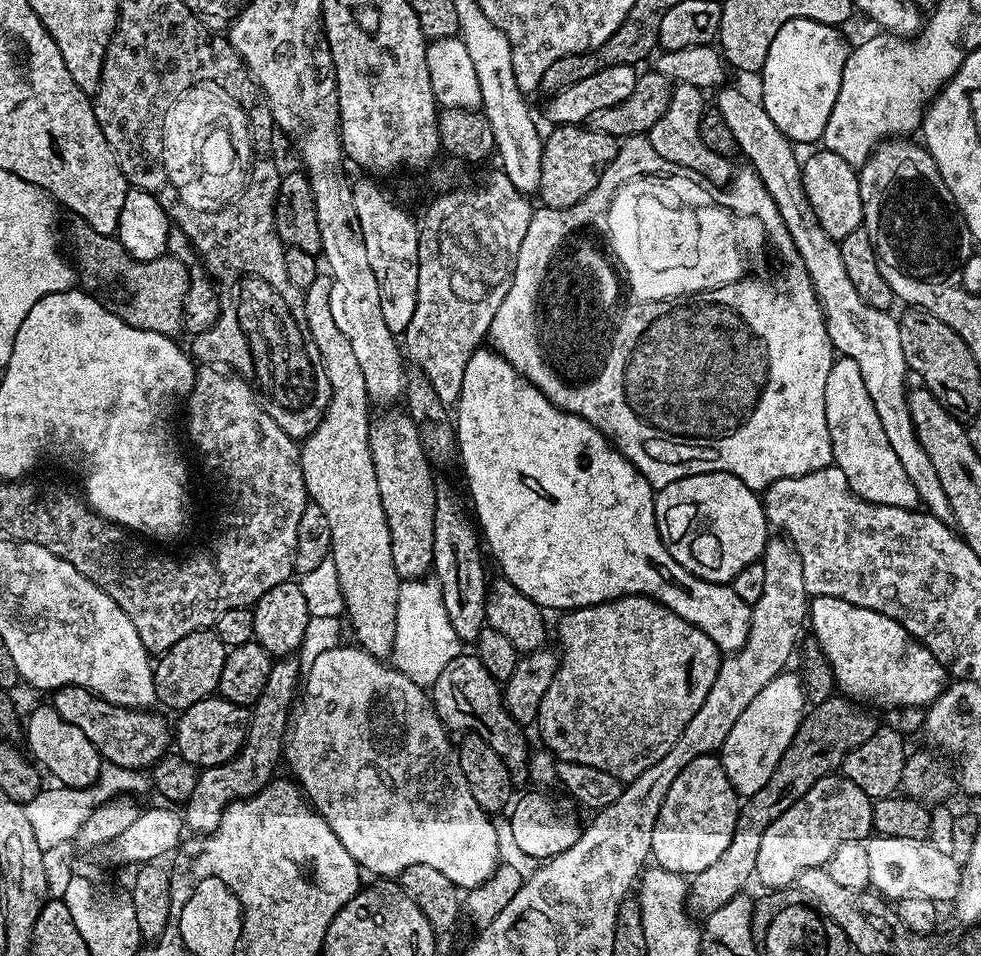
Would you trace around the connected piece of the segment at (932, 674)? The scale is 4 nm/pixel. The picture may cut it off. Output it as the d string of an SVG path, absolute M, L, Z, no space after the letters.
M814 596L810 600L806 620L810 625L811 635L815 636L832 664L837 689L847 699L853 702L873 700L876 704L897 704L900 708L924 710L943 694L946 687L944 667L940 665L938 658L934 658L934 654L926 645L914 639L894 618L869 608L854 606L842 598Z

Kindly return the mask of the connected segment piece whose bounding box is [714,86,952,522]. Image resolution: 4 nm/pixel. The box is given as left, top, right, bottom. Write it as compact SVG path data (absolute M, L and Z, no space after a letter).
M721 87L715 93L715 111L722 114L726 126L730 126L730 132L734 134L737 149L741 153L744 151L750 168L760 176L762 186L770 192L786 229L794 240L794 246L802 254L802 262L806 262L806 270L820 303L826 322L826 334L833 349L840 356L858 362L862 382L866 382L866 394L870 394L870 402L874 402L874 410L878 410L878 422L882 422L882 430L886 430L886 442L890 442L890 450L898 454L898 462L902 462L906 478L914 482L917 501L923 505L928 515L937 516L945 522L951 521L952 511L946 498L946 490L942 490L942 482L938 482L938 474L935 473L926 450L922 450L916 437L916 427L910 418L910 390L908 386L904 386L904 379L910 376L910 369L902 354L899 319L895 315L892 317L891 311L874 310L874 306L866 306L866 302L858 298L858 290L854 290L854 285L846 274L839 243L830 238L826 230L822 230L822 222L818 222L818 214L814 214L810 198L806 198L800 173L802 160L801 157L796 157L797 149L792 141L785 138L782 130L778 130L774 122L770 122L770 114L766 114L759 99L752 97L751 100L746 93L728 87Z

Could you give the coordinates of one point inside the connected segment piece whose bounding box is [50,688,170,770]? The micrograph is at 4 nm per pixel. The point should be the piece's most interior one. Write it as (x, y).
(130, 737)

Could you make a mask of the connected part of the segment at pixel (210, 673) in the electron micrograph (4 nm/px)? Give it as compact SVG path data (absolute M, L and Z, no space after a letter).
M215 629L191 631L186 637L180 638L170 650L161 653L153 667L152 681L157 701L173 708L173 713L176 714L194 706L194 702L202 702L219 689L222 667L227 657L227 648L218 638Z

